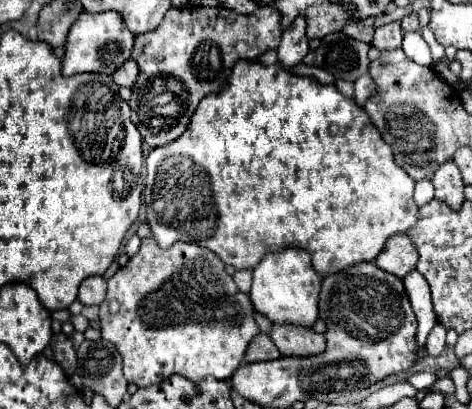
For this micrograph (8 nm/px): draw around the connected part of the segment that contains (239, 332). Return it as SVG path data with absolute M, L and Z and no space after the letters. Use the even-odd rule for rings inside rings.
M153 238L143 240L139 252L111 276L99 318L103 338L115 342L123 358L127 382L139 388L157 384L171 374L181 374L191 382L207 376L225 380L239 368L247 344L259 332L249 296L237 290L233 278L225 272L225 264L211 250L189 242L175 242L171 248L163 250Z

